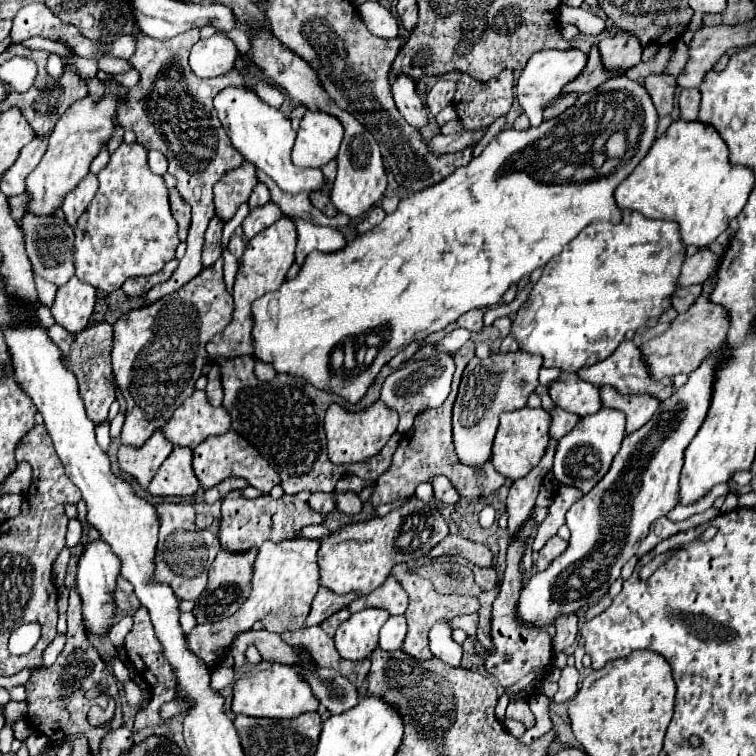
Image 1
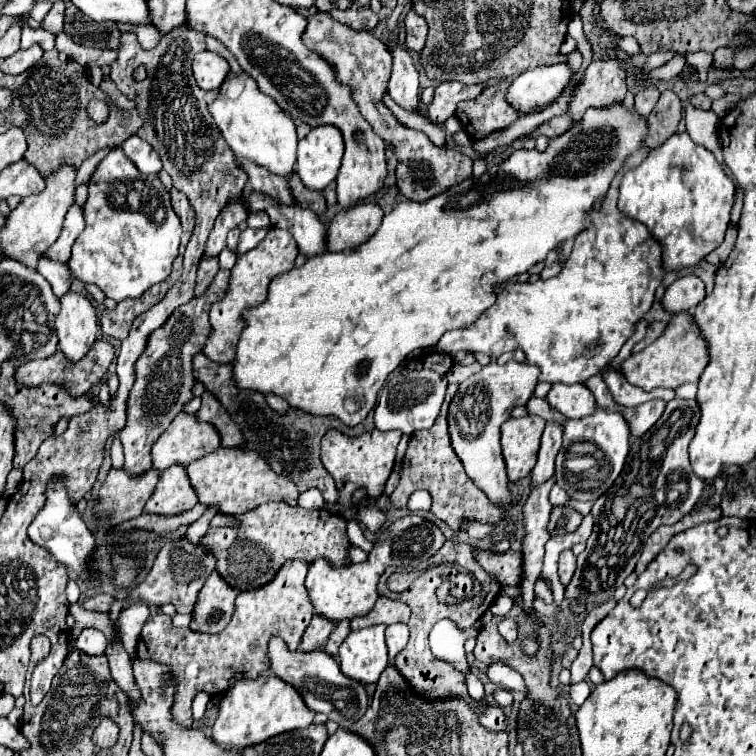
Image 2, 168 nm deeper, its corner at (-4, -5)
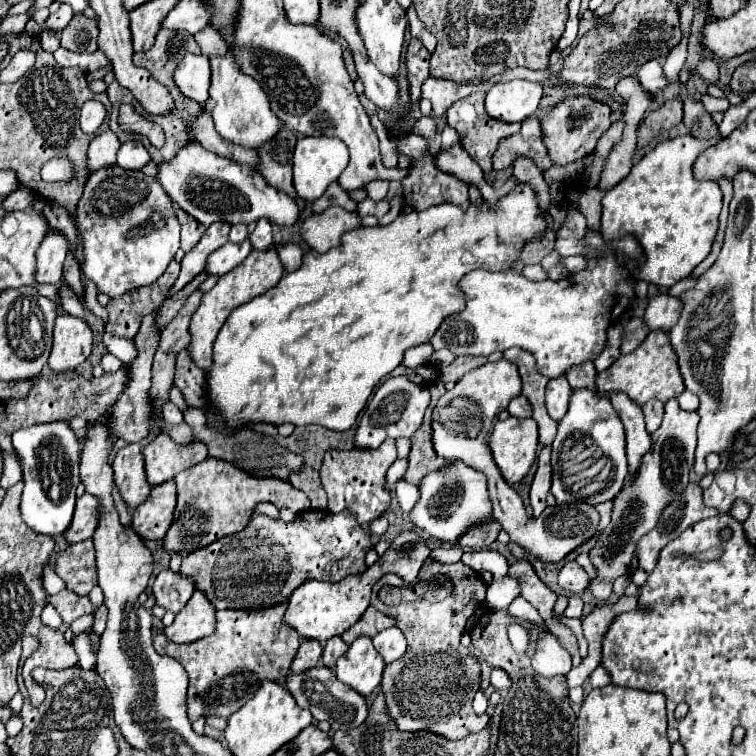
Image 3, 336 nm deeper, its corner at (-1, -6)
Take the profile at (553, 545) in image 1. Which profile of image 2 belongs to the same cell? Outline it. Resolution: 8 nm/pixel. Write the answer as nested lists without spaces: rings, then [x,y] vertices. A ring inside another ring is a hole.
[[[570,549],[562,551],[558,565],[560,565],[560,581],[562,581],[562,585],[568,585],[576,571],[576,555]]]

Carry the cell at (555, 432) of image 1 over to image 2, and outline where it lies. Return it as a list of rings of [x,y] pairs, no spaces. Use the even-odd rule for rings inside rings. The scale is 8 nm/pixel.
[[[532,397],[532,399],[526,403],[526,409],[528,409],[530,415],[538,415],[538,417],[542,417],[542,419],[546,419],[546,421],[556,421],[556,423],[560,423],[560,425],[566,421],[566,417],[564,417],[564,415],[558,415],[558,411],[554,411],[554,409],[546,403],[546,399]]]

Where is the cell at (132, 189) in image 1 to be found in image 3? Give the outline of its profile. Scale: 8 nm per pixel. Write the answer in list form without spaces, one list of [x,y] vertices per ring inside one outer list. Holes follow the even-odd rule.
[[[115,166],[89,176],[77,204],[77,234],[83,244],[81,272],[109,298],[119,298],[131,288],[155,282],[179,250],[179,220],[163,186],[141,170]]]

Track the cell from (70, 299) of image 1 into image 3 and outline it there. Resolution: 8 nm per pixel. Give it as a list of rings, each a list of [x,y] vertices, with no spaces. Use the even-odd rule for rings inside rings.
[[[67,312],[59,314],[53,330],[53,350],[49,356],[49,368],[53,372],[67,372],[83,364],[93,346],[91,326]]]

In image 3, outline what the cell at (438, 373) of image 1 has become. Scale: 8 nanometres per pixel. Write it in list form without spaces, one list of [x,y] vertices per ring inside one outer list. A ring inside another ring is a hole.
[[[395,376],[385,380],[367,408],[361,412],[361,422],[357,426],[355,434],[355,446],[357,448],[377,448],[387,438],[401,438],[401,436],[413,436],[419,426],[423,424],[423,414],[431,402],[431,394],[427,386],[419,386],[411,382],[407,376]]]

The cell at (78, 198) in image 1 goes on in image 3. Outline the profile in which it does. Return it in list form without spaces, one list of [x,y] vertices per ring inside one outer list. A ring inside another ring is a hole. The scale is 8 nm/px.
[[[61,232],[45,236],[37,250],[37,280],[47,284],[59,284],[63,276],[63,262],[69,250],[69,242]]]

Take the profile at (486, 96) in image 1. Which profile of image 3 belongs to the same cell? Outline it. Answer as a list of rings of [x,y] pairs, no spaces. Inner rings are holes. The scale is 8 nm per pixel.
[[[475,92],[459,102],[455,102],[449,110],[447,110],[447,122],[459,132],[459,142],[461,146],[469,152],[469,156],[483,168],[483,172],[491,170],[491,156],[497,150],[497,144],[507,138],[513,136],[515,132],[519,132],[521,124],[505,124],[503,120],[491,120],[491,116],[487,116],[485,112],[485,94],[483,92]]]

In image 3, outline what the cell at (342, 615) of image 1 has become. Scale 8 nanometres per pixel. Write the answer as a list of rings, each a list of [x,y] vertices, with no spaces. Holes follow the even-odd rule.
[[[333,636],[331,640],[325,642],[323,646],[323,656],[321,656],[321,662],[327,666],[327,668],[335,668],[335,662],[339,656],[343,656],[347,652],[347,644],[343,642],[341,636]]]

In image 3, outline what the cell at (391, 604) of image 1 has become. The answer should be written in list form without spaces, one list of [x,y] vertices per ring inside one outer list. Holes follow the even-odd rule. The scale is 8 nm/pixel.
[[[369,606],[365,610],[365,614],[359,618],[359,622],[355,626],[351,626],[347,632],[343,632],[343,640],[347,644],[351,644],[357,636],[375,636],[377,632],[389,628],[389,626],[395,626],[395,618],[393,616],[387,616],[383,612],[379,612],[377,608]]]

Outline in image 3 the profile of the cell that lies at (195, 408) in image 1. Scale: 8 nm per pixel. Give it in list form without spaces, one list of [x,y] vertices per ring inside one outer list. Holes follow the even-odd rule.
[[[161,432],[147,448],[143,450],[145,456],[145,474],[151,486],[167,482],[175,478],[175,474],[199,464],[209,456],[207,446],[199,440],[191,444],[175,444],[167,432]]]

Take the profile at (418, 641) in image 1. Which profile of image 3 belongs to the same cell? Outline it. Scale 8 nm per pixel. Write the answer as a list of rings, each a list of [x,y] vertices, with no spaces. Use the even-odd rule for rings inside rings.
[[[427,562],[421,580],[431,580],[437,576],[449,576],[455,582],[455,590],[449,598],[435,604],[418,599],[401,602],[397,606],[387,606],[377,596],[379,584],[375,586],[371,606],[389,616],[395,616],[399,620],[397,628],[401,628],[407,638],[405,656],[385,666],[381,686],[389,712],[401,730],[429,730],[449,740],[459,740],[471,732],[479,732],[489,720],[487,714],[477,716],[471,708],[471,700],[475,696],[475,690],[479,690],[481,682],[481,666],[475,658],[467,658],[469,650],[463,648],[459,642],[467,620],[485,602],[487,584],[479,578],[479,574],[473,568],[465,566],[463,562]]]

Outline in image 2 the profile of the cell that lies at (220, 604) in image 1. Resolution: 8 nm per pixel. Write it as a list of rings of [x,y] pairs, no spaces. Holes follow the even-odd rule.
[[[214,571],[200,589],[192,611],[194,625],[190,625],[190,629],[200,633],[220,633],[226,623],[230,623],[236,597],[238,593]]]

